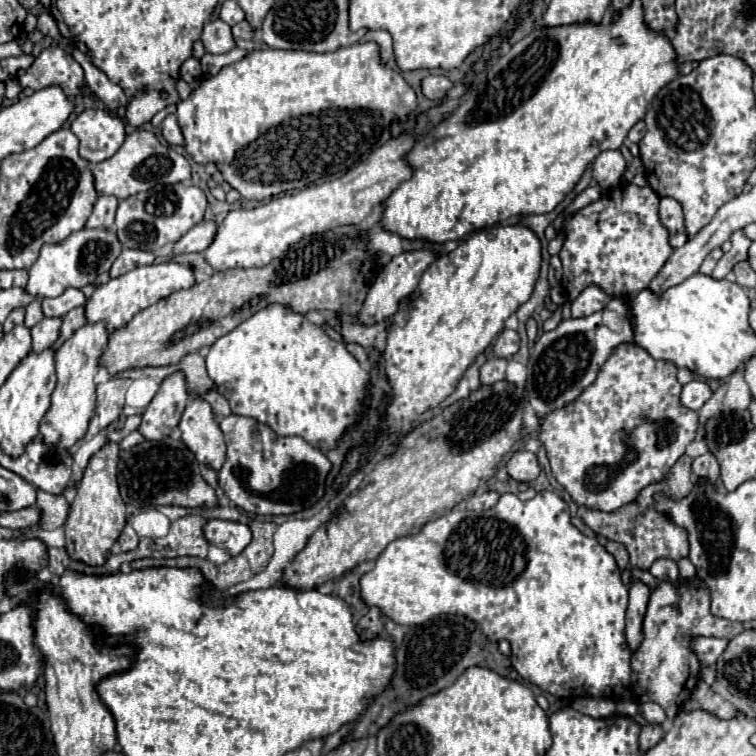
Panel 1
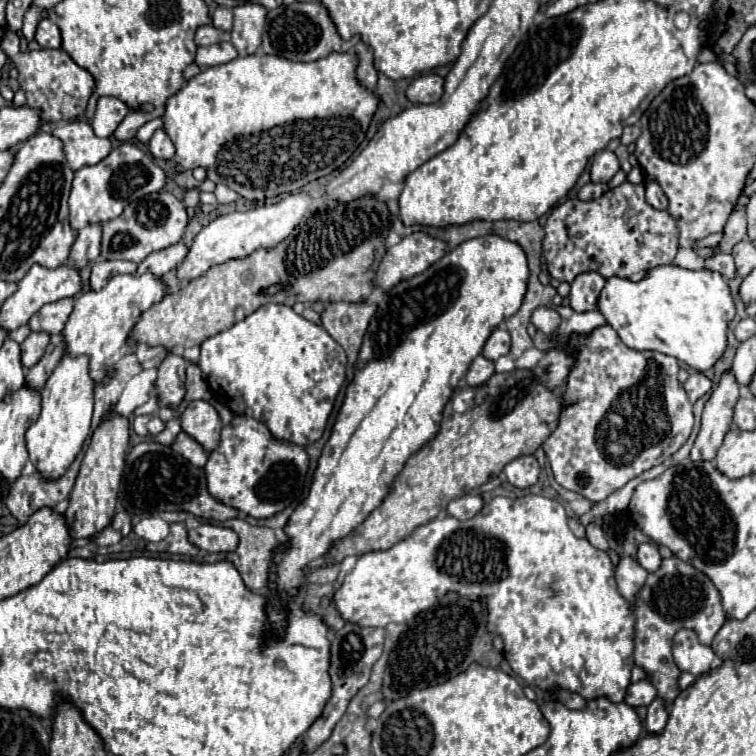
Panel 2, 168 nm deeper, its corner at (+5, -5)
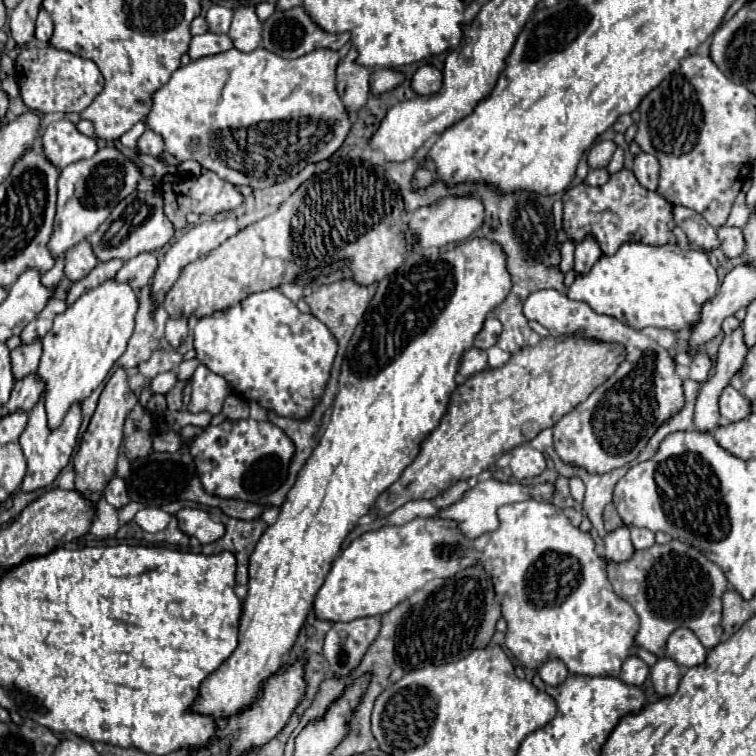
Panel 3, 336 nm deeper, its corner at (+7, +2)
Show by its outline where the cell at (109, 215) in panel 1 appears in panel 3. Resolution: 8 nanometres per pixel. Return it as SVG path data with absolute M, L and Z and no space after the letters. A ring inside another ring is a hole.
M82 241L80 245L72 247L68 253L66 253L66 267L64 267L64 273L66 277L76 283L80 281L82 277L86 277L94 267L98 265L98 259L90 247L88 241Z

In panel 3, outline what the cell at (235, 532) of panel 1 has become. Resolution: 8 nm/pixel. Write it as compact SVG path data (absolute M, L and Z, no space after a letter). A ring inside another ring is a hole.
M184 507L176 513L176 519L180 529L186 535L196 537L200 543L212 543L224 535L224 525L220 521L214 521L208 511Z

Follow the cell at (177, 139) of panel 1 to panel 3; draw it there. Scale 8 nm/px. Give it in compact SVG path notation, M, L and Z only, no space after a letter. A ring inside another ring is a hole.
M146 129L146 131L142 133L142 137L138 139L138 151L140 151L140 153L148 153L148 155L152 155L152 157L158 157L158 155L162 155L162 151L164 151L164 141L162 141L160 135L156 135L156 133L152 133L150 129Z

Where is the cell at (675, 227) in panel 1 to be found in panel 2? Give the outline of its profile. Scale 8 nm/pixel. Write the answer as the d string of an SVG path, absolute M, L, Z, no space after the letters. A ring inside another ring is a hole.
M646 182L646 202L656 210L666 210L668 200L656 182Z

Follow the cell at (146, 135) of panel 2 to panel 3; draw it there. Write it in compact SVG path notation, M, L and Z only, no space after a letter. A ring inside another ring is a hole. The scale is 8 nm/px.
M140 121L140 123L136 123L130 131L126 131L122 137L120 137L120 143L124 145L124 147L130 147L130 149L134 149L136 147L136 141L138 141L138 137L142 135L146 131L146 125Z

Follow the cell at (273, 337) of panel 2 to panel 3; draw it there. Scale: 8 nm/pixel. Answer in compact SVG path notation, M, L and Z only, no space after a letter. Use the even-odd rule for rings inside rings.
M278 289L258 291L248 295L234 307L214 311L210 317L200 317L194 327L194 349L196 357L214 373L222 375L232 393L246 401L256 401L264 409L274 409L284 417L306 417L328 381L332 361L336 357L336 339L328 333L326 325L320 325L310 313L304 315L296 305L284 297Z

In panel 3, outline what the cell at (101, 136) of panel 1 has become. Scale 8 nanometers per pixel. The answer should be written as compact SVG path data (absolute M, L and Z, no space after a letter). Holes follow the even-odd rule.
M68 119L54 121L46 127L42 135L42 147L44 157L56 169L64 169L80 159L90 159L98 151L96 139L82 135Z

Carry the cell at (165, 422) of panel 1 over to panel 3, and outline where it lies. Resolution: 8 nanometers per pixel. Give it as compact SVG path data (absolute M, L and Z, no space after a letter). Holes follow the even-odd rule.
M168 317L164 337L172 347L180 347L180 343L188 335L188 317Z

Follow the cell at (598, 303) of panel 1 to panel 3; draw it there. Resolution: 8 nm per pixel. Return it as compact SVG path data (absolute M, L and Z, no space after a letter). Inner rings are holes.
M586 235L578 245L576 245L576 257L574 257L574 271L576 273L586 273L602 255L602 249L596 241L594 235Z

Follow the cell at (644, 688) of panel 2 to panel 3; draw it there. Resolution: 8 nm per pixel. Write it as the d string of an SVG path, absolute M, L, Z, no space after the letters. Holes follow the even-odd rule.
M628 655L628 659L622 663L620 679L628 685L644 685L650 669L638 655Z

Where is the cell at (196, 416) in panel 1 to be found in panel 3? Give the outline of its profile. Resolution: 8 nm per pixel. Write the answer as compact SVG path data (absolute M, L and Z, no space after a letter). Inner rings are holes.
M200 365L192 375L192 399L188 405L191 413L208 411L212 415L220 413L224 399L230 395L224 377L212 373L208 367Z

